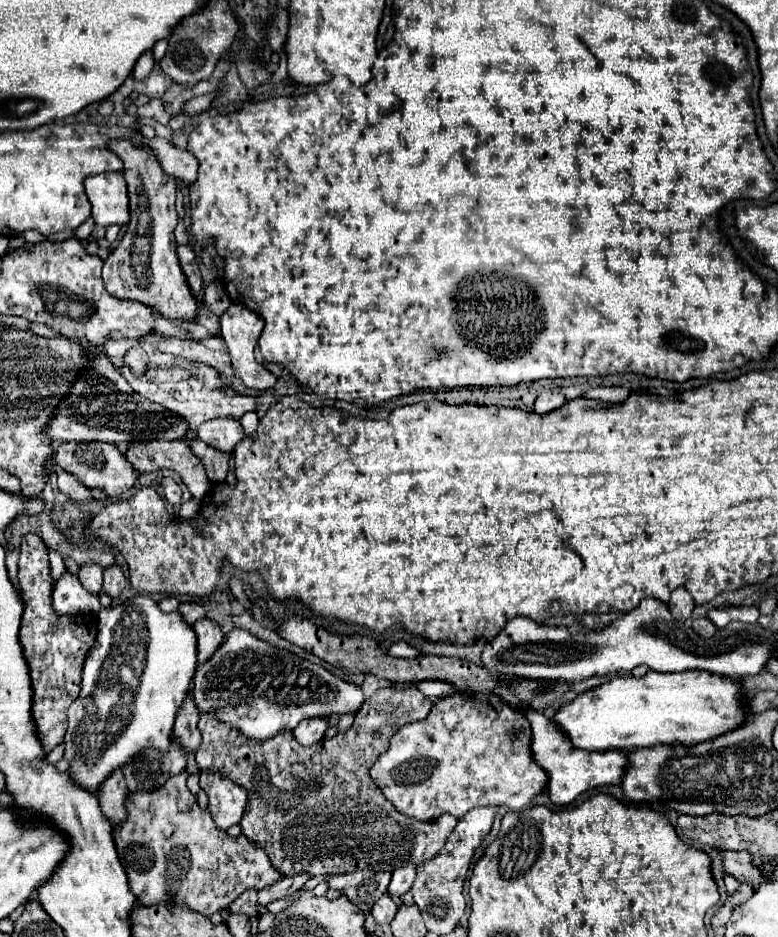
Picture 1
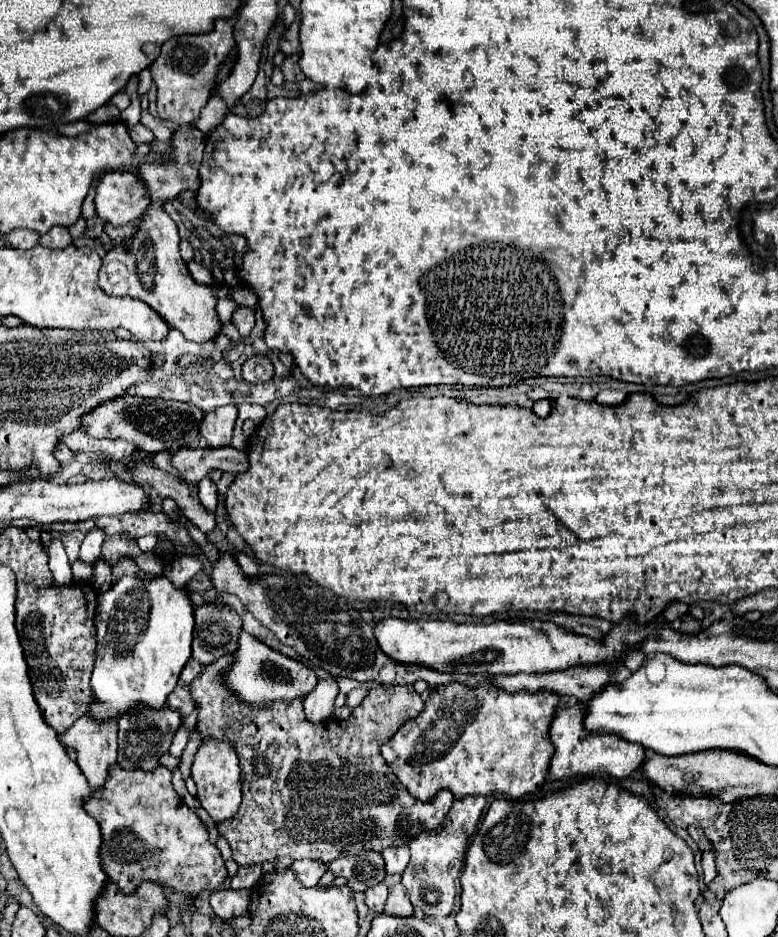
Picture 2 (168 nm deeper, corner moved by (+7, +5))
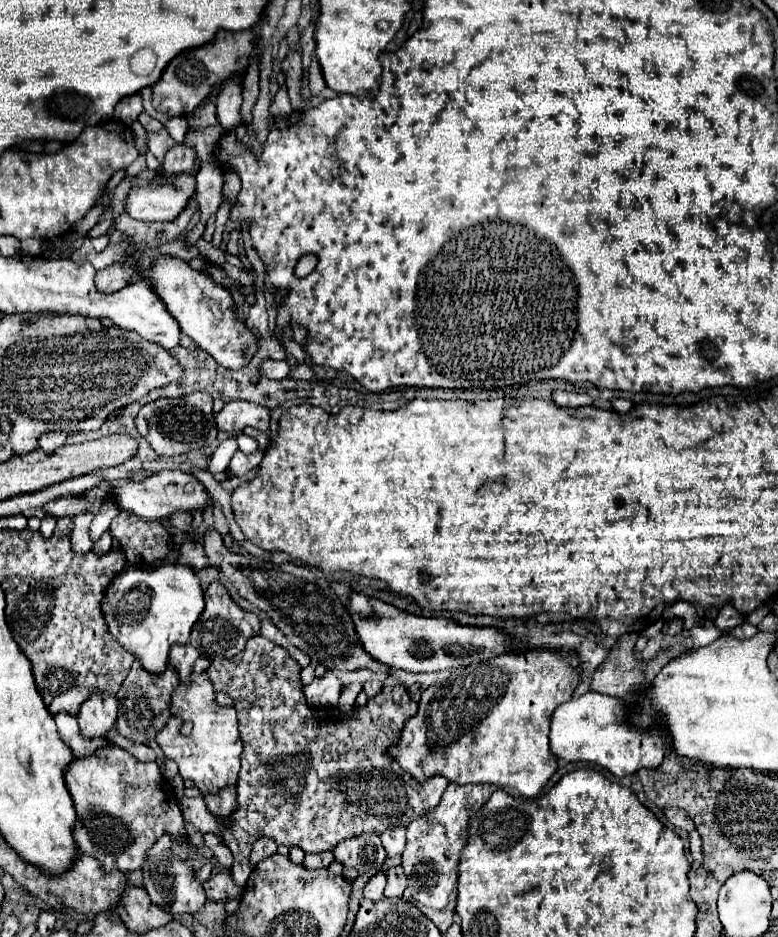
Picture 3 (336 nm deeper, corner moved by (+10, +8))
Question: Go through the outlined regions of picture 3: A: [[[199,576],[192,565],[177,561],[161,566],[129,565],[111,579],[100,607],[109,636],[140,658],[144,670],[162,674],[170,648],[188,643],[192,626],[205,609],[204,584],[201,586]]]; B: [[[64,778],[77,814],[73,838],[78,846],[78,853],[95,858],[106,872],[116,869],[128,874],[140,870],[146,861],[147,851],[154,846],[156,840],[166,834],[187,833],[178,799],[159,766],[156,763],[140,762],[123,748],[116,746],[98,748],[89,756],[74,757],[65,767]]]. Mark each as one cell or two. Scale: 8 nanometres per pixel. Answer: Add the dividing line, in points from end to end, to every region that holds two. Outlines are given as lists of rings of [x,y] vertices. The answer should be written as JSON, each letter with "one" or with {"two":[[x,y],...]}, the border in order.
{"A":"one","B":"one"}

